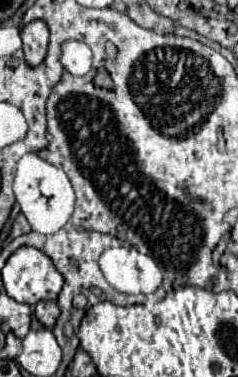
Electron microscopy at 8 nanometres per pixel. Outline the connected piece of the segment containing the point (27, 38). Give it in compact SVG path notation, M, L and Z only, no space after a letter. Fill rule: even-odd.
M31 21L21 29L23 53L29 67L37 67L43 63L49 49L49 27L41 21Z

